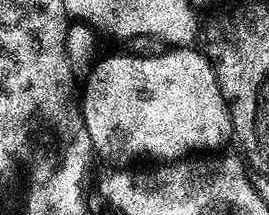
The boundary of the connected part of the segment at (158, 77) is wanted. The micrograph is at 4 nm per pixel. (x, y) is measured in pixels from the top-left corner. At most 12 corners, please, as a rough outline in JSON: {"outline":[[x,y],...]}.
{"outline":[[199,48],[97,60],[80,114],[116,167],[219,150],[232,114]]}

